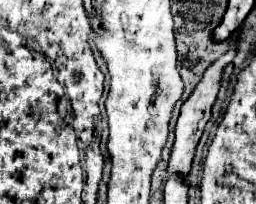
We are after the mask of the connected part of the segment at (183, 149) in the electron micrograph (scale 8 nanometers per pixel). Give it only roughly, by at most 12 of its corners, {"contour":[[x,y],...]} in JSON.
{"contour":[[236,40],[180,108],[168,174],[188,174]]}

